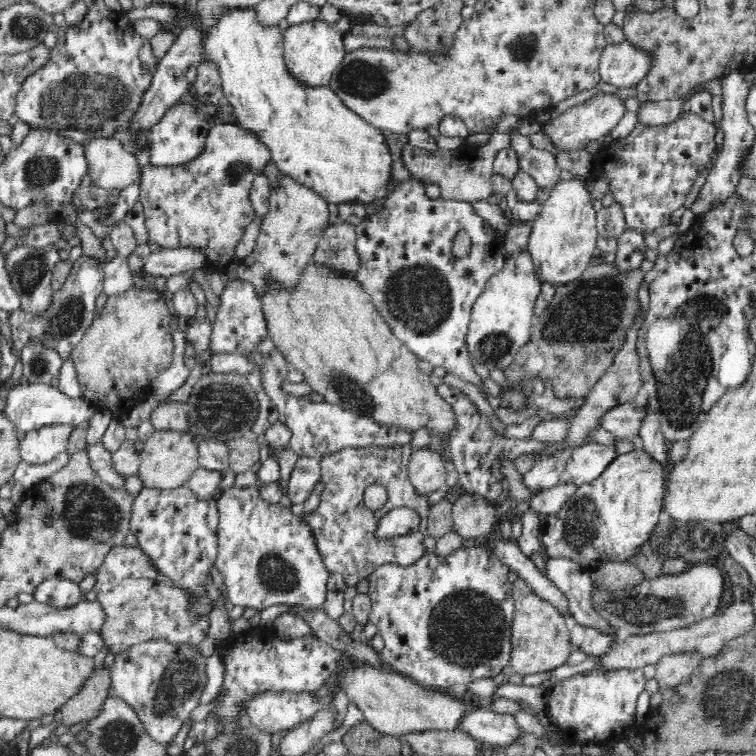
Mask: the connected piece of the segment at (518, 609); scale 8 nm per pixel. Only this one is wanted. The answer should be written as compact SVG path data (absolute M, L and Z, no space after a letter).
M522 578L512 582L511 594L515 606L511 626L512 652L509 660L512 672L520 676L544 674L566 664L576 649L572 648L571 623L558 613L555 606L539 598Z

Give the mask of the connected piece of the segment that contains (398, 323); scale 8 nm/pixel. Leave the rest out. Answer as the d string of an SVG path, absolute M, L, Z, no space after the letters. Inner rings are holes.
M406 179L396 184L396 190L390 196L389 204L384 211L374 216L368 214L356 226L358 253L360 253L360 270L356 280L372 297L374 306L380 316L390 325L392 332L409 350L409 354L417 360L428 360L433 366L444 368L447 373L454 374L468 384L472 384L484 398L490 398L484 378L480 377L474 363L470 360L465 343L465 336L474 301L483 291L488 279L497 275L504 265L512 262L505 249L505 238L476 215L470 205L445 198L428 197L426 187L414 179ZM458 230L466 230L471 238L471 247L467 255L458 256L454 252L454 242ZM466 270L472 270L468 275Z

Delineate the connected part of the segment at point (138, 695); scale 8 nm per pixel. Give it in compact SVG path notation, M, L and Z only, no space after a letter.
M161 640L136 644L130 650L115 656L114 663L108 667L110 687L114 689L116 698L121 699L135 712L152 738L168 748L190 712L200 704L200 692L206 682L205 662L206 659L192 651L188 644L166 644Z

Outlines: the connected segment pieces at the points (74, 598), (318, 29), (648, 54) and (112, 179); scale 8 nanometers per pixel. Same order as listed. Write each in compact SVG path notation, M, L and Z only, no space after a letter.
M52 577L42 580L36 590L34 599L48 603L55 608L73 608L76 603L82 601L82 589L71 578Z
M318 18L299 26L290 26L283 33L283 59L292 79L306 88L328 87L334 69L346 54L342 43L344 34Z
M628 39L607 45L601 62L601 79L621 88L634 87L654 69L656 59L650 49Z
M116 138L96 139L86 147L92 184L116 194L138 182L140 162Z

